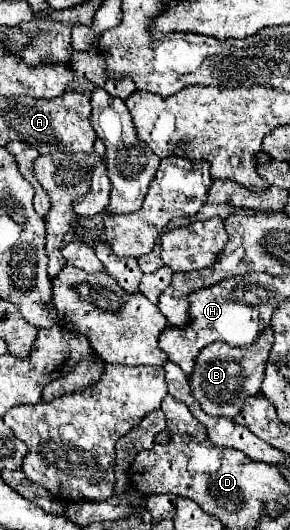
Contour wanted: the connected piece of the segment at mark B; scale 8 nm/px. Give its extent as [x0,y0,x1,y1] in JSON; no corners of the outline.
[189,328,273,418]

